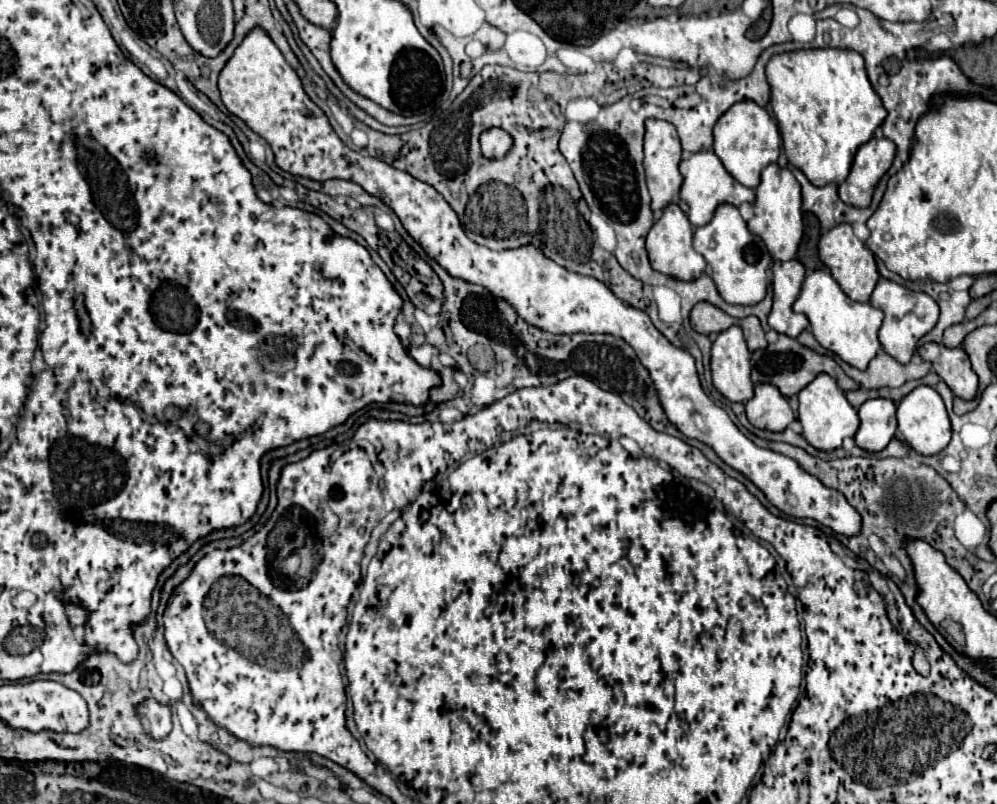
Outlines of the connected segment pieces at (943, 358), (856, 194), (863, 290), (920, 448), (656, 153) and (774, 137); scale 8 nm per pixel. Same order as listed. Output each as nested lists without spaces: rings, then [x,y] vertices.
[[[922,344],[918,354],[934,366],[934,372],[948,388],[964,400],[972,400],[978,390],[978,376],[970,368],[970,360],[962,348],[946,348],[944,344]]]
[[[874,136],[862,144],[854,156],[850,176],[838,186],[840,200],[856,208],[866,208],[872,200],[878,180],[892,166],[894,156],[896,146],[888,138]]]
[[[838,224],[836,228],[822,234],[822,238],[818,242],[818,254],[820,254],[820,260],[830,268],[830,274],[834,276],[834,280],[838,280],[840,288],[852,300],[858,300],[858,302],[868,302],[870,300],[870,294],[872,294],[880,274],[876,270],[874,254],[866,248],[866,244],[862,244],[854,236],[850,224]]]
[[[918,386],[918,388],[914,388],[900,402],[896,416],[898,416],[898,430],[900,430],[900,434],[904,436],[904,440],[908,444],[912,444],[910,448],[916,450],[918,454],[932,456],[932,454],[942,452],[948,446],[950,436],[952,436],[950,420],[948,420],[948,414],[946,414],[944,400],[940,398],[940,394],[934,388],[930,388],[930,386]]]
[[[648,118],[645,122],[643,147],[643,165],[646,180],[648,180],[648,190],[650,190],[650,196],[652,196],[652,210],[660,212],[662,208],[666,208],[666,204],[672,204],[678,198],[678,192],[680,192],[680,186],[682,186],[682,174],[678,170],[678,164],[680,164],[680,158],[682,158],[682,148],[680,148],[676,128],[670,122]]]
[[[742,100],[734,104],[714,126],[714,152],[722,160],[724,168],[744,186],[756,188],[760,184],[760,174],[768,164],[774,164],[780,156],[782,138],[776,122],[770,114],[752,100]]]

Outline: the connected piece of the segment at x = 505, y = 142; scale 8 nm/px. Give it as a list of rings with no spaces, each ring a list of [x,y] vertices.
[[[488,128],[480,134],[480,146],[482,146],[482,156],[490,160],[504,158],[508,150],[512,148],[514,138],[502,130],[502,128]]]

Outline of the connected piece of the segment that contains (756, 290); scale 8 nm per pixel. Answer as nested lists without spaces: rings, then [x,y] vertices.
[[[720,204],[714,212],[714,218],[694,230],[694,250],[706,258],[712,270],[710,276],[716,282],[720,296],[728,304],[754,306],[766,296],[766,270],[772,264],[772,258],[762,238],[754,236],[746,228],[746,222],[736,206]]]

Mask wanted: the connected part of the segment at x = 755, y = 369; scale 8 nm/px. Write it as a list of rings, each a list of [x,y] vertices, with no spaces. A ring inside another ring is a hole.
[[[780,334],[780,338],[774,344],[768,344],[764,350],[756,350],[752,354],[752,382],[754,384],[762,384],[762,382],[774,384],[786,398],[798,394],[806,384],[810,384],[822,372],[830,374],[842,390],[858,390],[860,388],[858,382],[854,382],[850,376],[844,374],[844,370],[838,366],[836,360],[806,348],[796,338],[790,338],[784,334]]]

